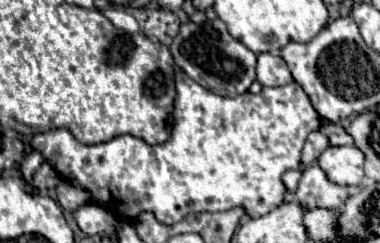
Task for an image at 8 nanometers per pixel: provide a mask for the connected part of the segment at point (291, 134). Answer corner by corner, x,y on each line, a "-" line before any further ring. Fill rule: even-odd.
183,70
175,74
177,98
173,110
171,138
163,144
149,146
135,136
117,136
103,144
81,144
71,136
67,128
53,128
45,134
33,136
29,142
33,150
41,152
45,162
57,170
63,180
69,180
75,188
91,194
89,204
111,206
113,214
125,222
137,220
143,212
151,212
161,224
177,224
191,212
225,212
231,208
243,208
249,218
265,216
271,208
283,204
283,172
299,168
301,150
309,132
321,128
321,116
315,112
311,100
297,82
283,88
263,88
259,94
239,94
235,98
223,98
201,84
195,84

